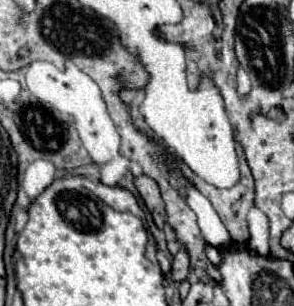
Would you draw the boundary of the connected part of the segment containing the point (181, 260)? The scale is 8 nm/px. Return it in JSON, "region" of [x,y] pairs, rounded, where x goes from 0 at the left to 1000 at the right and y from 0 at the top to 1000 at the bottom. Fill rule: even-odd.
{"region":[[[612,810],[612,824],[592,837],[592,850],[585,850],[585,915],[599,922],[599,928],[612,928],[619,915],[633,915],[639,908],[639,869],[646,869],[646,856],[639,856],[639,824],[626,817],[626,810]]]}

